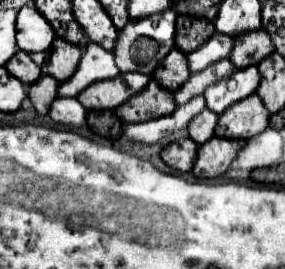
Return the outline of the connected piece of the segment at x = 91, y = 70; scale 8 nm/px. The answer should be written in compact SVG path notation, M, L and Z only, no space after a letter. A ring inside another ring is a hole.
M87 43L79 61L79 69L75 69L75 73L67 81L59 83L57 91L59 97L77 97L77 93L81 93L91 83L99 79L113 79L117 75L119 69L113 61L113 53L103 49L101 45Z

